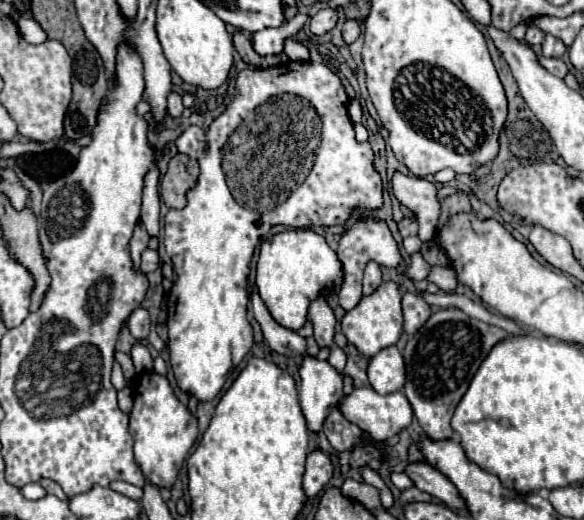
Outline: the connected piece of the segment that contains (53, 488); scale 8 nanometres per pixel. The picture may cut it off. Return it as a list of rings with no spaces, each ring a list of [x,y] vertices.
[[[42,479],[40,481],[40,485],[50,493],[50,495],[56,495],[58,499],[62,499],[62,501],[68,501],[68,497],[66,497],[66,493],[62,491],[62,487],[56,483],[56,481],[52,481],[52,479]]]

